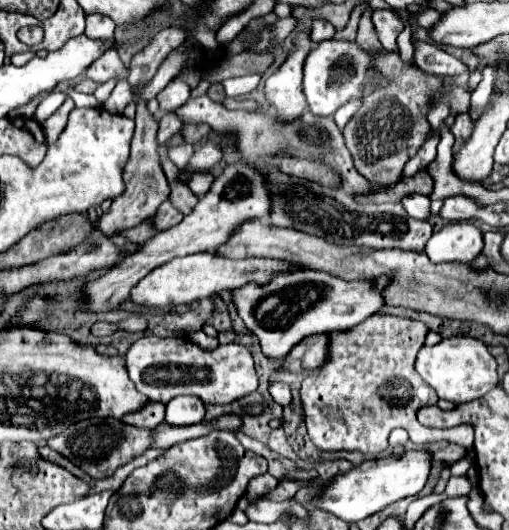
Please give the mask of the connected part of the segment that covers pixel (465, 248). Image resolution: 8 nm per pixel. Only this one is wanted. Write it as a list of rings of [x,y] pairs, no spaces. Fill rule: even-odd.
[[[453,222],[435,232],[425,252],[433,262],[471,262],[483,248],[483,234],[467,222]]]

